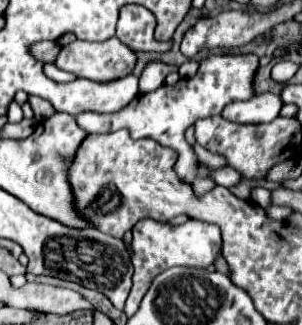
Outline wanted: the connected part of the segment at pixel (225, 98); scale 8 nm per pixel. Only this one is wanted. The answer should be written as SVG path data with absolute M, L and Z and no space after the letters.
M211 55L201 63L203 67L193 79L179 79L175 85L161 85L151 93L139 93L129 105L115 113L81 111L79 115L75 115L75 121L87 133L109 133L117 129L127 129L131 133L131 139L151 137L157 143L175 149L179 155L175 171L183 181L191 183L195 179L197 157L193 155L191 145L185 141L185 129L193 125L199 117L221 115L223 107L231 101L243 101L253 97L251 81L255 69L259 67L255 55Z

